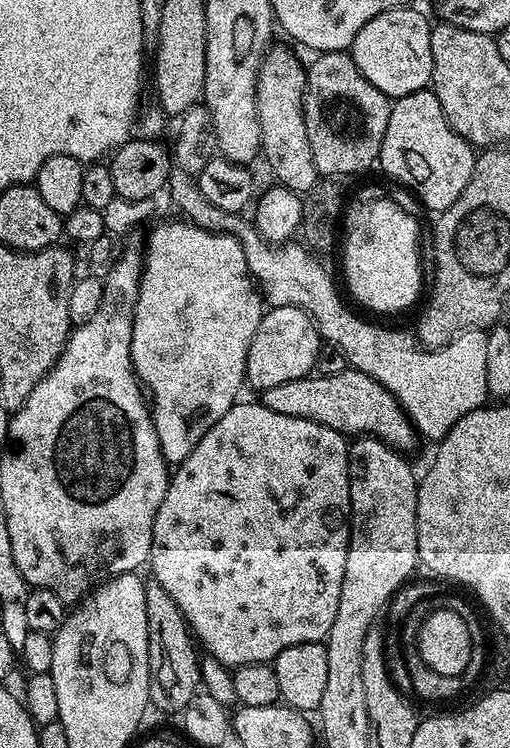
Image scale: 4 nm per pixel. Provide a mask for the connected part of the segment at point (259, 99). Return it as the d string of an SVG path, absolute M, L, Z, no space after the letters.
M269 47L260 61L260 69L256 75L256 109L258 110L258 126L260 127L260 151L262 160L268 163L270 171L276 175L275 183L281 188L289 188L291 192L303 194L315 186L318 173L314 166L314 154L310 154L310 137L306 135L304 121L304 87L308 81L305 65L288 48Z

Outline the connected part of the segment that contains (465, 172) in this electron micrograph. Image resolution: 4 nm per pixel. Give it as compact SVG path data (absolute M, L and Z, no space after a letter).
M431 90L395 97L395 99L391 101L391 105L390 122L386 122L386 134L382 138L382 150L380 151L378 168L381 168L390 179L397 180L397 185L403 186L405 189L409 190L425 209L428 210L429 208L429 210L432 211L432 214L445 212L445 210L456 201L458 194L462 194L462 190L466 190L466 182L470 182L470 174L476 165L476 157L478 155L477 149L473 147L473 145L467 144L465 140L462 139L454 129L452 129L450 122L446 118L446 114L442 110L442 106L438 102L438 98L431 92Z

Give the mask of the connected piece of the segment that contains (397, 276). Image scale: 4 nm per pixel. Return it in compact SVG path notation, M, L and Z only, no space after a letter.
M364 188L356 197L347 201L342 217L342 248L344 244L344 280L348 283L348 292L364 308L372 312L404 312L420 296L420 224L415 215L402 210L392 194L384 193L380 188Z

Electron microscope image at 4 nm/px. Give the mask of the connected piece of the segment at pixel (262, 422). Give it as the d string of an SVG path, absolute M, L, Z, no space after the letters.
M237 402L230 410L226 410L226 414L222 414L222 418L218 418L218 422L214 422L214 426L210 426L210 430L206 430L202 442L190 450L186 459L175 465L168 481L166 498L162 498L162 506L158 506L158 514L154 518L150 576L177 603L178 610L187 620L191 635L200 644L204 643L203 651L229 670L241 668L243 664L267 664L290 646L327 641L334 614L338 611L338 594L342 594L342 574L346 574L346 550L352 514L348 445L346 437L338 430L330 430L330 426L322 426L306 418L274 414L274 410L259 402Z

